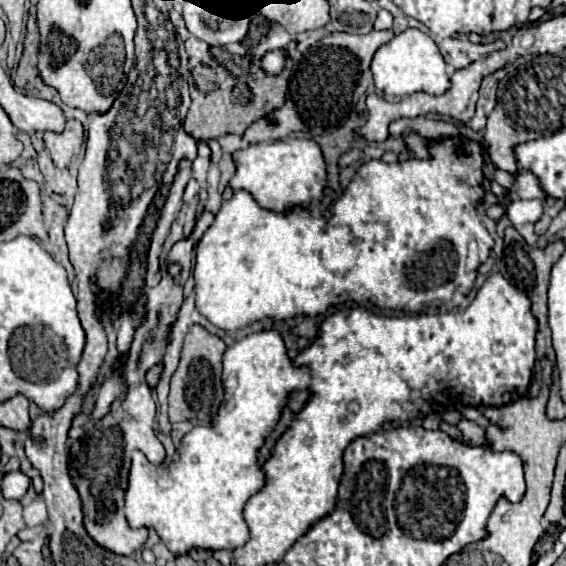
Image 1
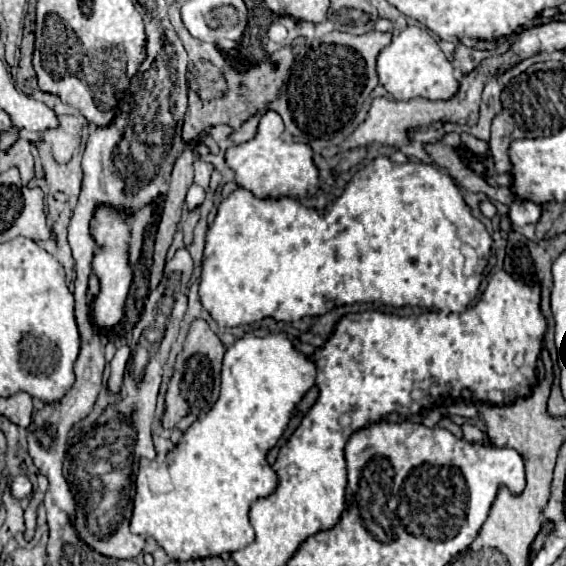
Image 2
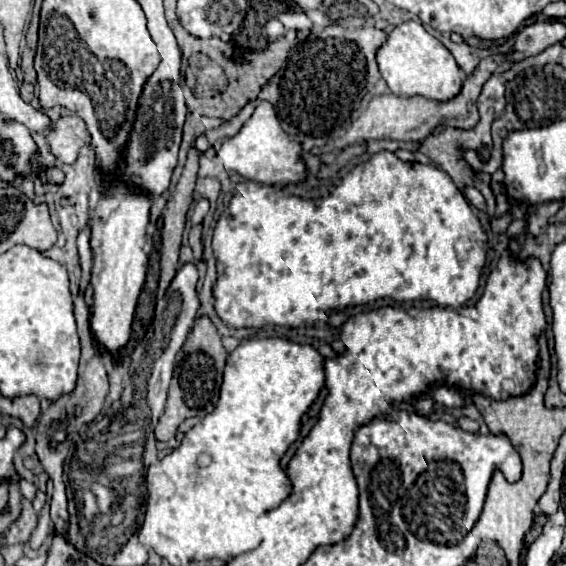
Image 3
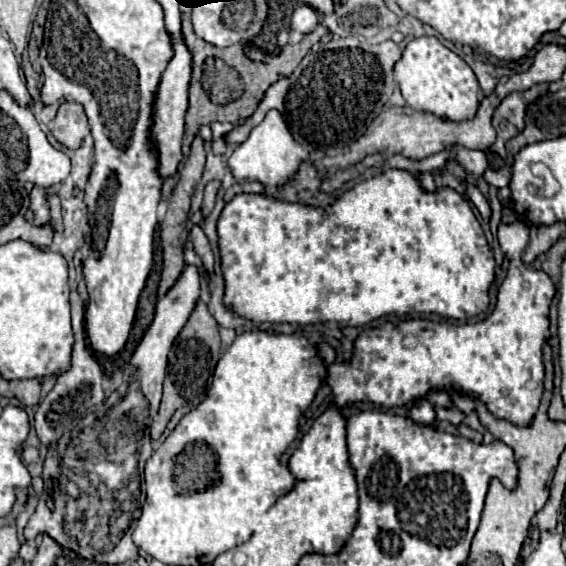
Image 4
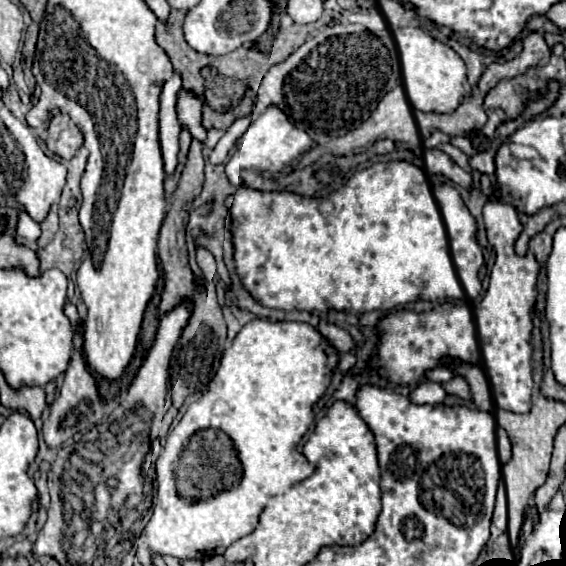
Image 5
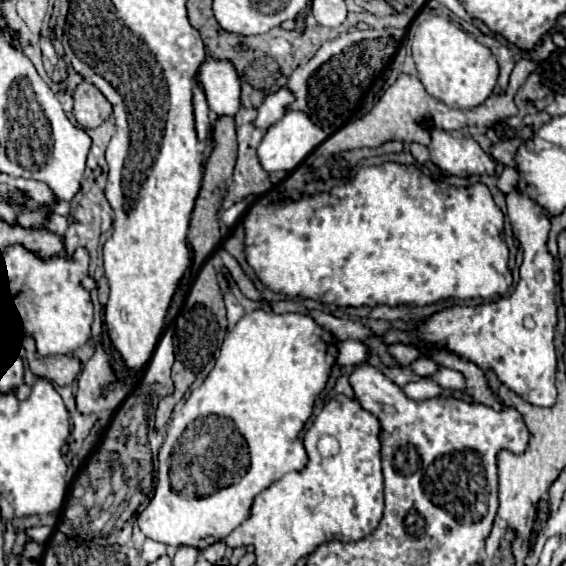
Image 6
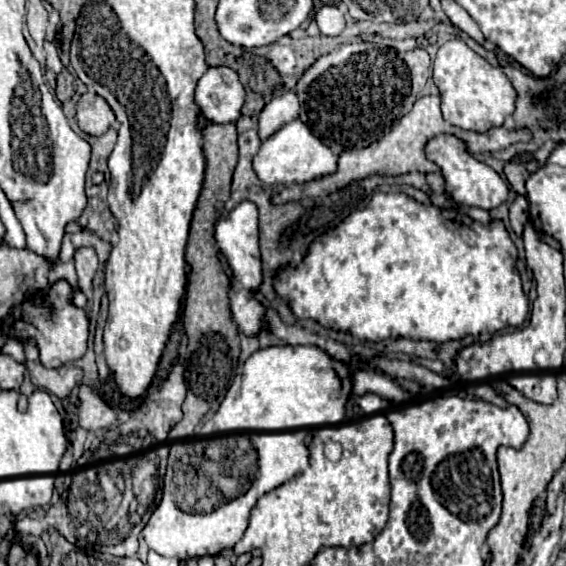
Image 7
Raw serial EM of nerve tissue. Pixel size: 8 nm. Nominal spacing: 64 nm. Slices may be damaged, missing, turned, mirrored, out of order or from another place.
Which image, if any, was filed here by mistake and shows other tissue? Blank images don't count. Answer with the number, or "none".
none

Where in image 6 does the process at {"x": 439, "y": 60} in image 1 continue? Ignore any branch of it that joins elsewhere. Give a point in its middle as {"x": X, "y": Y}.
{"x": 458, "y": 71}

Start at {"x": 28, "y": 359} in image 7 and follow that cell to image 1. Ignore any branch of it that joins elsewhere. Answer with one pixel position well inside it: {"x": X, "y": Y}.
{"x": 14, "y": 414}

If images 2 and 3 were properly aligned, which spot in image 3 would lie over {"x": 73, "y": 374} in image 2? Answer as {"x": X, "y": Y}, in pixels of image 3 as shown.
{"x": 77, "y": 379}

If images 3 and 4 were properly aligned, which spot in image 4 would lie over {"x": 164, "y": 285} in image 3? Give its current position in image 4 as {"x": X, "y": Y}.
{"x": 163, "y": 278}

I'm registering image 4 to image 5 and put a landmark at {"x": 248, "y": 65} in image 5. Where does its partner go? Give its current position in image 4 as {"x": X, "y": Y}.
{"x": 253, "y": 59}

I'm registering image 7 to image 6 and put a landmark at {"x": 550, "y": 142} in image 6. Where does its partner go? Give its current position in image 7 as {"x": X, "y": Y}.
{"x": 562, "y": 168}

